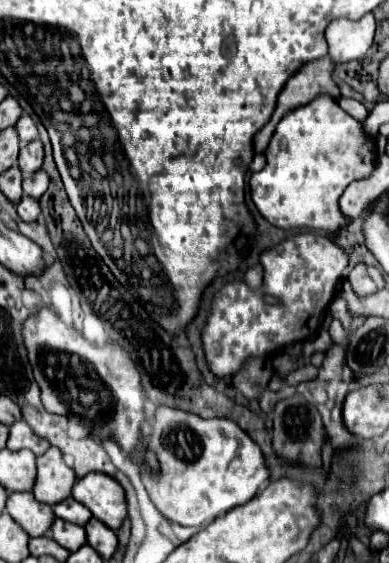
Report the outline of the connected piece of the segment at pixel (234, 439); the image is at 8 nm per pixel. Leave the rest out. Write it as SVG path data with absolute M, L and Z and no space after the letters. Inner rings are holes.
M159 406L153 420L149 422L151 432L143 436L143 448L151 450L159 462L159 476L147 466L145 458L141 464L141 478L149 492L151 502L157 506L157 510L171 522L181 526L207 526L217 516L223 516L235 506L241 506L249 502L257 488L269 480L269 468L263 462L263 454L259 446L231 420L205 420L197 414L183 412L179 408Z

